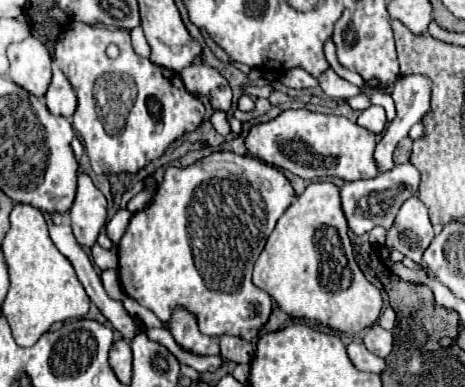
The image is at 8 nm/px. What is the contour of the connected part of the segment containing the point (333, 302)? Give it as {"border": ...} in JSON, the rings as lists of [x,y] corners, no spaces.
{"border":[[[330,181],[310,183],[304,189],[304,193],[298,195],[296,201],[284,211],[254,265],[252,281],[256,287],[266,291],[286,315],[318,321],[340,333],[360,333],[372,327],[380,317],[382,309],[380,291],[364,277],[358,263],[354,261],[354,249],[348,237],[346,215],[342,213],[340,189]]]}

